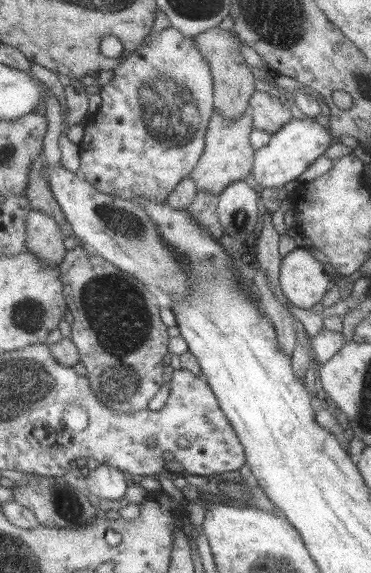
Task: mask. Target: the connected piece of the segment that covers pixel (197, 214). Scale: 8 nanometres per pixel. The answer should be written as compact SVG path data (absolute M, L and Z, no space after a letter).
M200 189L196 201L187 210L200 224L204 225L204 228L207 228L217 239L221 239L226 229L220 220L219 207L219 195Z

